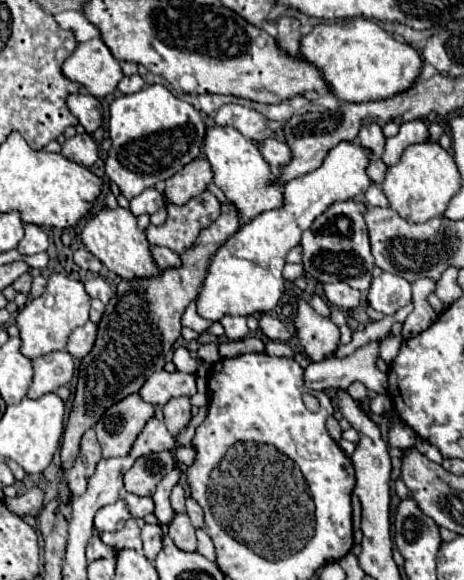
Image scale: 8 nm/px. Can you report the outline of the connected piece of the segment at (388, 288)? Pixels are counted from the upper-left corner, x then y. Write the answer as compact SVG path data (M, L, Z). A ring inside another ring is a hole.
M381 273L371 281L367 301L375 311L393 315L397 309L411 303L411 283L395 273Z

